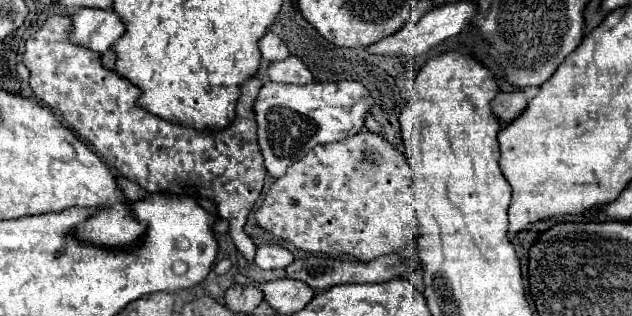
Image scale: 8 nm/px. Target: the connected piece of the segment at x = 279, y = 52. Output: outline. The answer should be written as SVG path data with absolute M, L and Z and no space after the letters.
M268 32L260 40L260 52L262 52L262 58L268 62L280 62L280 60L286 60L290 56L288 46L272 32Z

